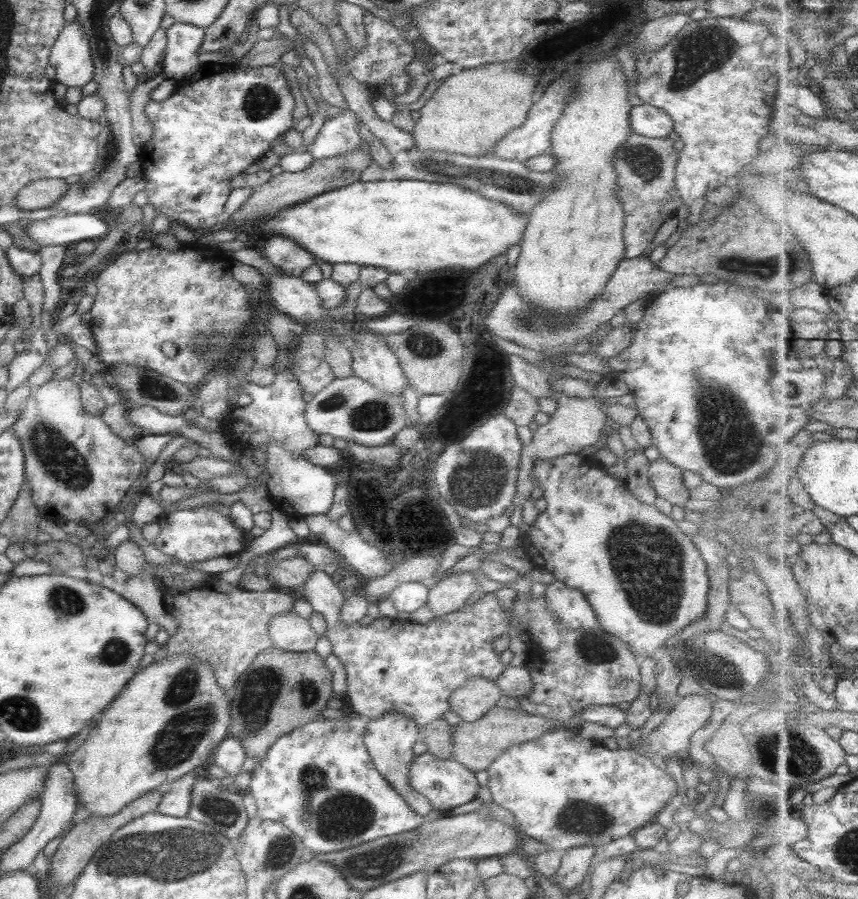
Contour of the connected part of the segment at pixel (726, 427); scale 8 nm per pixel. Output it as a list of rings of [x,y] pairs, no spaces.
[[[700,282],[695,286],[668,287],[667,290],[653,297],[653,301],[649,302],[649,305],[645,307],[641,320],[633,324],[636,329],[633,332],[634,335],[629,346],[615,356],[604,360],[604,365],[608,373],[611,374],[611,378],[623,380],[623,384],[627,386],[630,394],[632,394],[635,410],[646,424],[651,438],[651,445],[657,449],[659,459],[664,459],[682,472],[690,471],[697,474],[702,479],[702,482],[719,489],[730,489],[743,484],[743,482],[755,480],[759,476],[765,476],[778,459],[789,454],[794,436],[806,429],[808,422],[813,421],[813,418],[810,418],[810,414],[808,414],[807,407],[789,407],[787,403],[780,405],[771,396],[769,382],[772,374],[769,374],[769,372],[773,372],[779,366],[773,363],[773,354],[791,354],[789,352],[792,349],[789,348],[791,328],[787,328],[787,324],[785,324],[785,328],[779,328],[779,324],[773,324],[775,320],[771,320],[772,316],[769,316],[770,304],[765,304],[765,302],[769,302],[770,297],[765,295],[755,298],[753,292],[761,294],[752,288],[749,292],[747,290],[737,290],[737,287],[727,286],[723,282],[710,285]]]

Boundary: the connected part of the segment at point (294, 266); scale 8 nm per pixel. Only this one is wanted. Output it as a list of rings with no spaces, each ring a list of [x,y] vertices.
[[[283,236],[266,237],[261,253],[269,264],[291,277],[299,277],[305,268],[313,264],[313,255],[308,250]]]

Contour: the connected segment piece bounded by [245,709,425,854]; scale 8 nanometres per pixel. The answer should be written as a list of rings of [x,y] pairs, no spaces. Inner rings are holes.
[[[341,709],[341,711],[347,715],[345,719],[341,719],[340,721],[331,721],[327,719],[313,721],[300,726],[299,728],[294,728],[291,732],[276,738],[275,742],[268,747],[263,760],[250,771],[250,782],[247,790],[245,790],[253,797],[257,817],[279,822],[280,825],[288,828],[302,842],[305,850],[314,852],[315,854],[335,852],[351,848],[352,846],[368,843],[377,838],[407,832],[417,828],[425,819],[422,816],[415,814],[413,810],[407,806],[407,803],[401,798],[401,796],[395,792],[395,789],[379,774],[379,771],[375,770],[363,744],[365,725],[367,724],[368,718],[355,715],[348,709]]]

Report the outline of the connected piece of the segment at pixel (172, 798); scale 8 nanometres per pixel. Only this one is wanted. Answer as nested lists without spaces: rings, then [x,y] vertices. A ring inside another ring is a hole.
[[[195,767],[169,783],[169,790],[160,798],[155,812],[170,817],[185,817],[190,807],[191,787],[205,775],[205,767]]]

